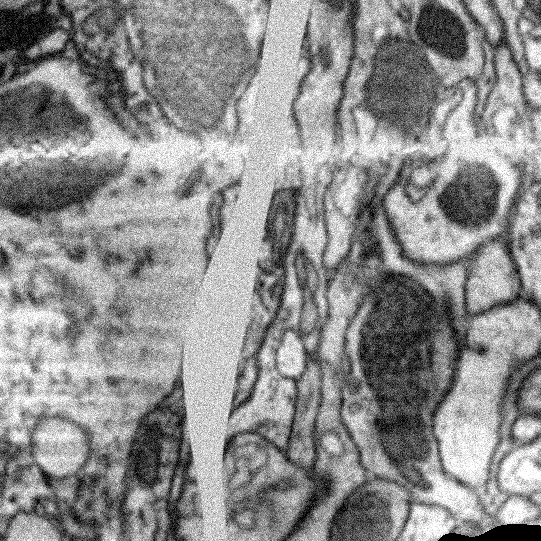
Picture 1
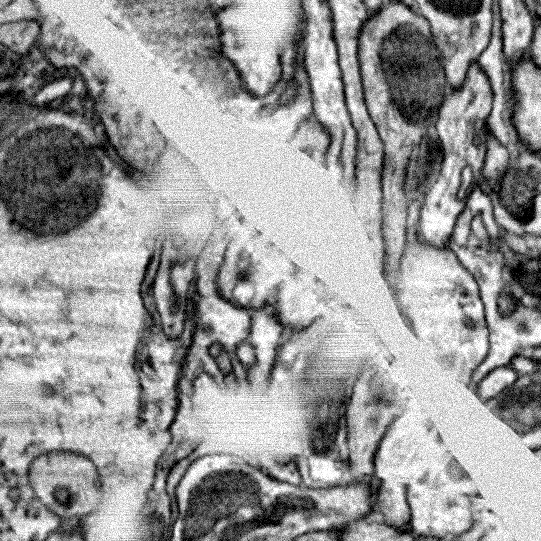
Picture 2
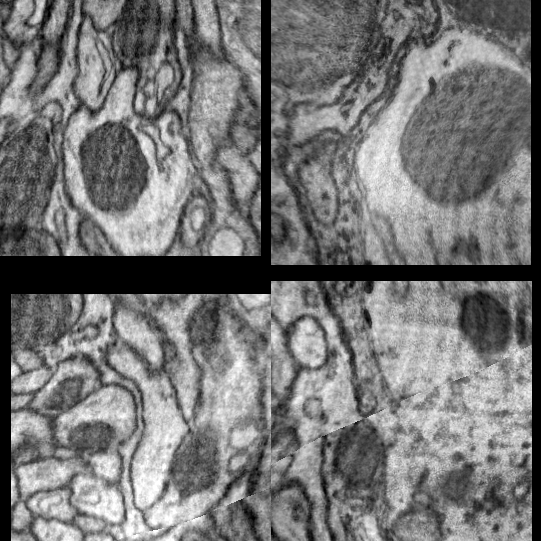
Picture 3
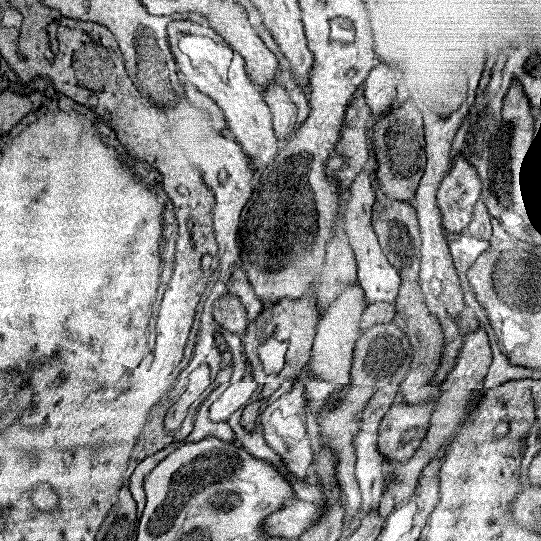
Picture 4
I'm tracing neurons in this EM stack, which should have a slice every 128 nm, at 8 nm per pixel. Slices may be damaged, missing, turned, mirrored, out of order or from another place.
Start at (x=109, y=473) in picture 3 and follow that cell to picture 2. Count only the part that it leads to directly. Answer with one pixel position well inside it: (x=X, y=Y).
(x=501, y=378)

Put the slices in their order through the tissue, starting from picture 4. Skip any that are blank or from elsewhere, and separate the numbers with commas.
4, 2, 1, 3

